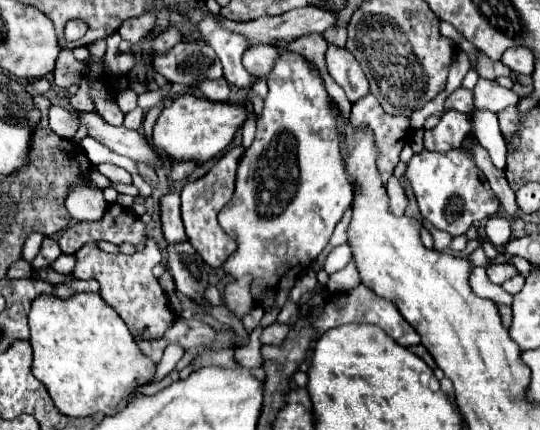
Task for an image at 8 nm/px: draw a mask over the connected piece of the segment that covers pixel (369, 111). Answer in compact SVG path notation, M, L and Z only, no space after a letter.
M366 94L366 98L360 98L358 102L352 104L352 116L350 122L354 126L370 126L376 138L376 146L380 150L378 158L378 170L382 174L384 184L392 176L400 150L404 148L408 136L412 134L410 128L410 118L408 116L392 116L378 106L378 100L374 94Z

